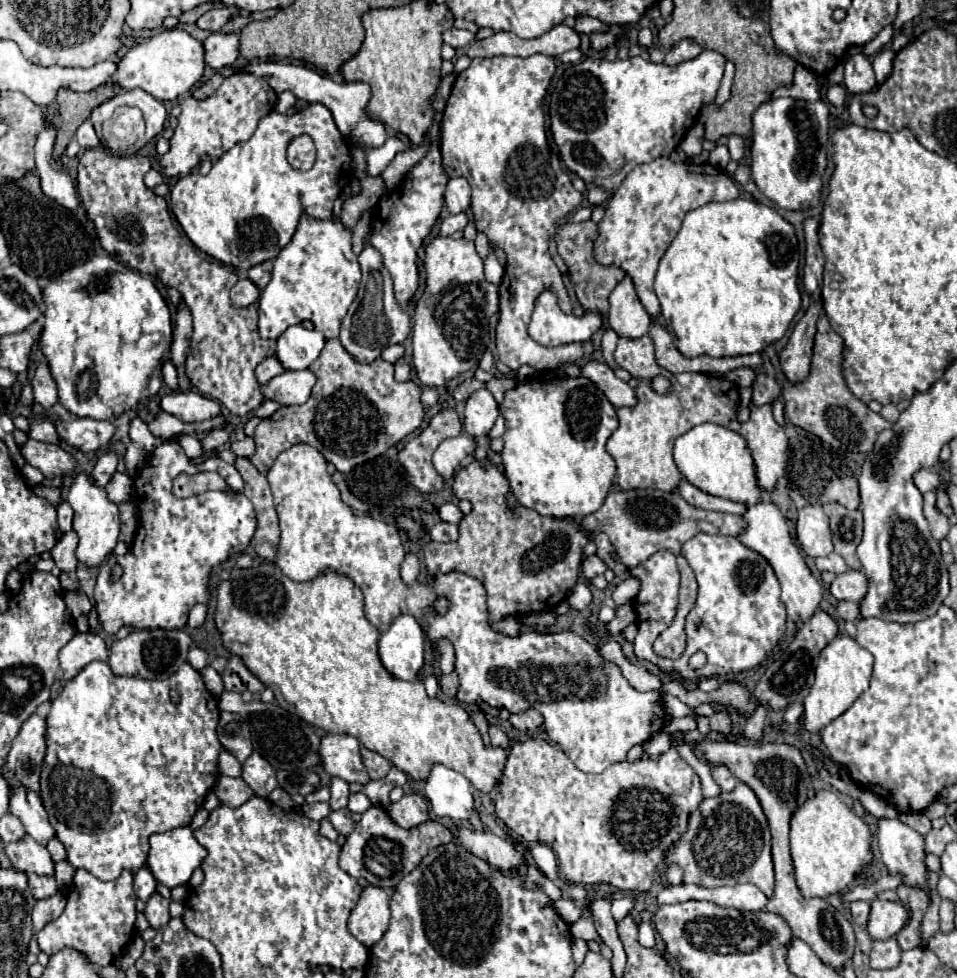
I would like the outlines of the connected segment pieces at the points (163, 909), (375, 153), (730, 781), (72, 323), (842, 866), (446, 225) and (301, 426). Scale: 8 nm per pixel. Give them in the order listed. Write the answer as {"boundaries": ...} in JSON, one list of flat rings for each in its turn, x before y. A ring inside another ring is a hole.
{"boundaries":[[[154,892,150,896,150,900,146,902,146,908,144,908,144,916,148,918,148,922,150,922,152,928,158,930,158,928,164,928,168,924,168,920,170,920,168,904,170,902,166,898,162,898,158,892]],[[390,136,380,148,370,148,366,152,368,154,368,174,380,176,386,170,386,166,394,160,394,156,406,150,410,150,410,144,402,142,396,136]],[[712,766,712,778,722,788,722,792,732,792,738,784,738,778,726,766]],[[104,254,60,274,42,288,42,298,46,310,40,346,58,386,58,402,74,416,94,420,112,420,122,412,132,410,138,404,152,370,162,362,166,340,168,350,172,344,170,309,152,280]],[[820,790,796,806,790,818,790,854,794,876,806,898,824,898,848,888,864,864,872,860,870,830,834,792]],[[464,212,460,214,450,214,448,218,442,220,440,224,440,234,442,236,452,236,456,230,464,230,468,224,468,216]],[[328,340,322,354,312,362,310,370,316,374,316,386,312,388,312,396,308,402,300,406,282,406,278,408,270,418,264,418,256,426,256,452,248,458,254,468,262,474,266,474,272,466,272,462,278,458,280,452,288,450,294,444,310,444,322,456,336,466,338,472,350,472,354,466,368,462,372,458,382,456,390,446,398,444,402,438,412,434,416,428,420,428,424,420,424,406,420,402,422,388,414,384,412,380,396,382,394,380,394,366,390,362,384,362,382,358,376,358,370,364,360,364,346,352,346,348,340,344,340,340]]]}

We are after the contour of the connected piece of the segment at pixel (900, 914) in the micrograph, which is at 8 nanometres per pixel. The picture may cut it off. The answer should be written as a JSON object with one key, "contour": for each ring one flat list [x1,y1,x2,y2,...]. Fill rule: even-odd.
{"contour":[[872,900,868,916,868,934,872,940,888,940,898,934,908,922,908,912,898,902]]}

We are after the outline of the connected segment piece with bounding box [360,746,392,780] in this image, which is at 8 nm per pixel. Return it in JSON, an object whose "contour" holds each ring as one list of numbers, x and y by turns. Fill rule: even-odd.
{"contour":[[362,746,360,752,362,752,364,766,366,766,366,770,368,770,368,774,370,774,372,780,380,780,380,778,384,778,384,776,388,774,388,770,392,768,392,762,390,762,390,760,386,760,384,756,380,756,380,754,372,752,372,750,368,750,368,748]]}

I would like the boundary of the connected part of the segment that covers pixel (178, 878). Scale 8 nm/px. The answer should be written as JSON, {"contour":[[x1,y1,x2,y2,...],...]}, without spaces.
{"contour":[[188,826,174,828,150,836,146,868,160,884,176,888,190,880,192,870,202,864,206,854,206,848,196,842]]}

